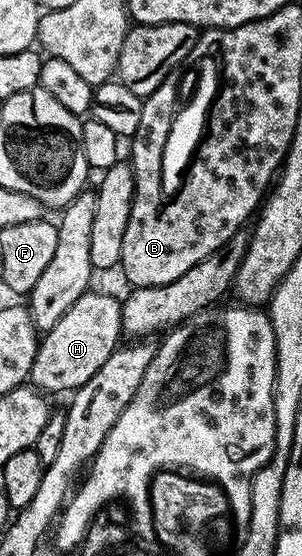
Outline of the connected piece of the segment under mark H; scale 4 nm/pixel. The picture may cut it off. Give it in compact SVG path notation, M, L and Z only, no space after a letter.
M84 292L82 298L78 298L78 302L74 302L74 306L70 306L70 310L66 310L58 322L54 322L49 332L43 333L32 367L31 387L44 394L71 394L90 382L90 378L98 374L106 358L110 358L121 343L120 306L119 299L115 300L104 292Z

